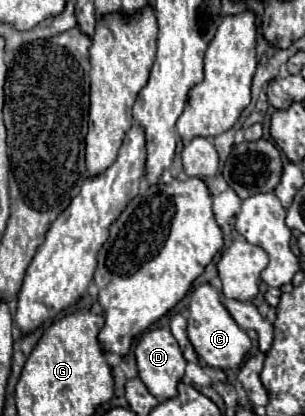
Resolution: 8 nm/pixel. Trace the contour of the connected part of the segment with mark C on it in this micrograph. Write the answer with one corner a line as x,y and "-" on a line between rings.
210,283
200,285
190,295
188,311
190,311
188,337
194,345
200,361
204,361
208,367
216,367
216,369
236,369
244,361
246,353
250,351
252,341
246,335
246,331
236,325
236,321
232,319
232,315
224,307
220,293

